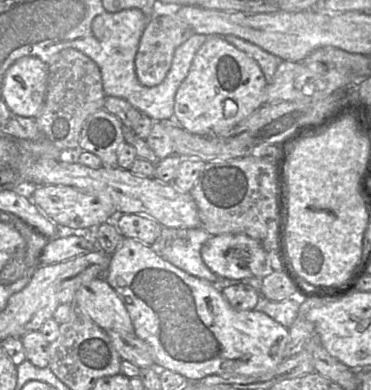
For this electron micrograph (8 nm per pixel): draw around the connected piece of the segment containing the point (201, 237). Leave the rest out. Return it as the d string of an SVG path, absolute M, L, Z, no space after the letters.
M162 228L158 240L151 248L165 261L183 272L212 283L220 291L232 285L245 284L260 291L262 278L250 277L241 280L223 279L213 273L201 258L201 248L212 235L201 228Z

